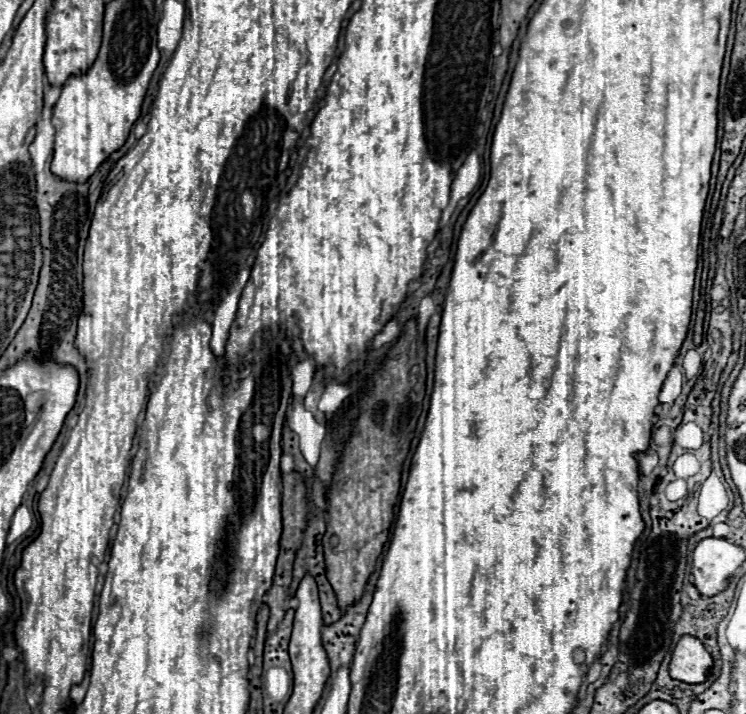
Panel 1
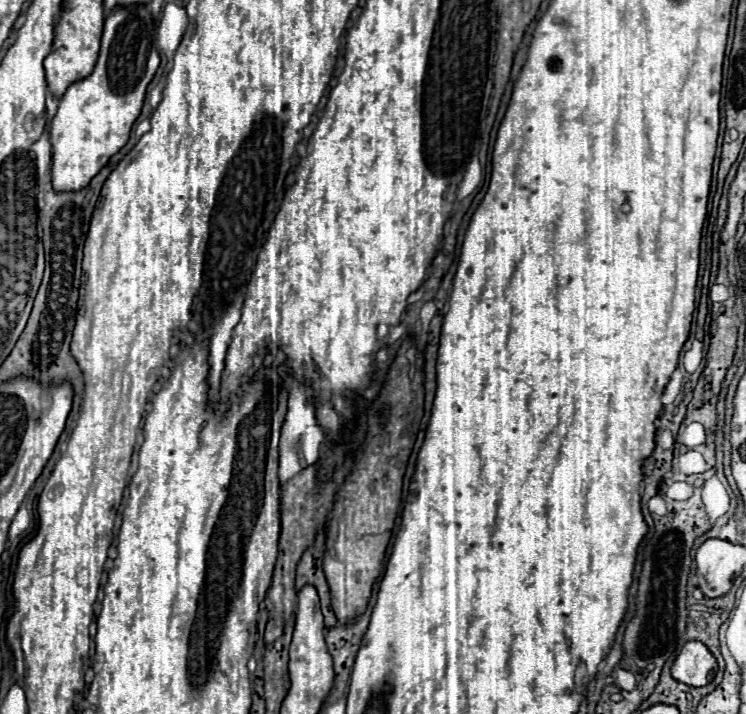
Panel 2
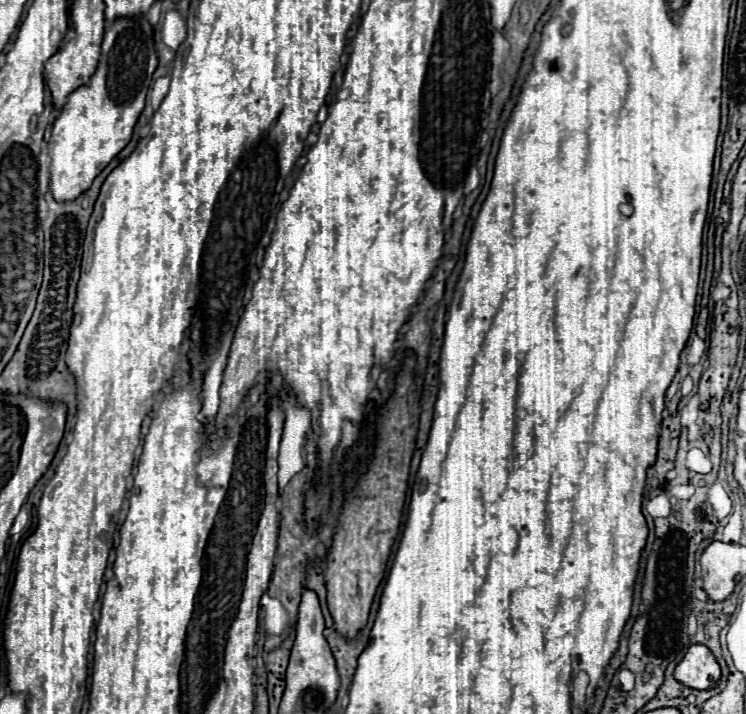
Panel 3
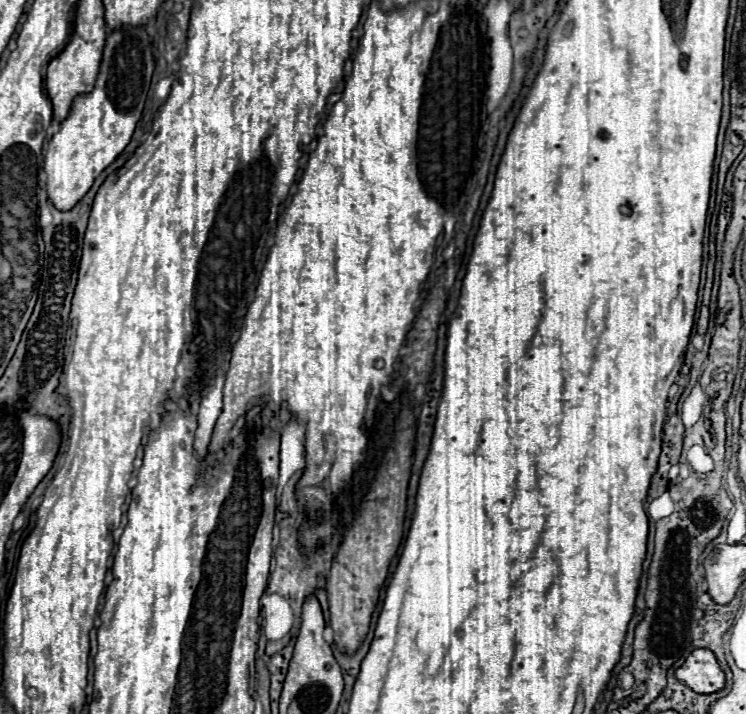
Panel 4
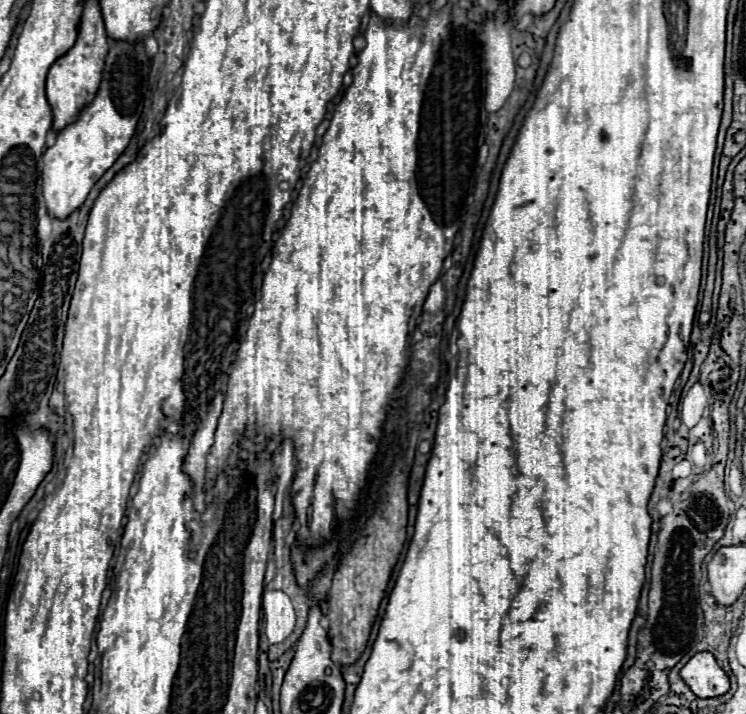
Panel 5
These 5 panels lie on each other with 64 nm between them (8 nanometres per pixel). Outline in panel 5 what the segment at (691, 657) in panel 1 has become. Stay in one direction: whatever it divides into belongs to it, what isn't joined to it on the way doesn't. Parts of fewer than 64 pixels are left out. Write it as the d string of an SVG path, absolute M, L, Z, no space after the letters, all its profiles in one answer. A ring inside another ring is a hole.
M698 652L694 658L690 658L690 662L680 670L680 676L690 690L702 698L722 696L730 690L730 678L710 652Z

